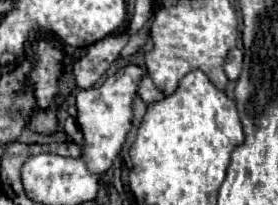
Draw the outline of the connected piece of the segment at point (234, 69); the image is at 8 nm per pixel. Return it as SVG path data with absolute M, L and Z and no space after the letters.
M233 49L229 51L227 59L225 59L225 73L231 81L235 81L241 73L241 65L243 65L243 51L241 49Z

